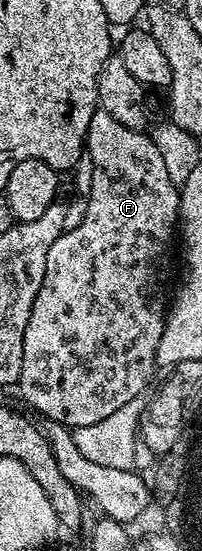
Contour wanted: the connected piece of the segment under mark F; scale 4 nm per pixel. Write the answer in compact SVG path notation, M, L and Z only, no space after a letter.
M98 109L92 115L92 123L88 123L88 131L86 132L86 147L84 150L85 156L90 157L90 194L84 197L86 210L84 211L84 219L80 223L80 227L75 229L67 229L65 233L60 235L60 239L56 239L56 243L52 243L52 251L48 251L48 263L44 271L44 283L40 287L40 291L36 295L36 303L32 303L32 311L28 319L28 327L24 327L24 359L22 360L22 370L18 376L17 392L22 392L22 397L35 409L38 413L43 413L43 418L46 421L55 421L61 425L69 427L71 430L79 429L80 427L88 427L92 423L100 423L100 419L108 419L108 415L112 415L112 411L116 411L119 407L124 407L124 403L129 403L132 399L136 399L136 395L146 393L151 388L150 376L156 370L156 362L158 359L158 348L160 347L160 339L164 335L164 327L166 326L166 314L168 312L168 293L162 290L162 284L166 281L166 268L170 265L170 257L166 252L170 249L170 240L175 240L176 226L178 220L178 199L180 196L179 186L174 185L168 177L168 170L164 165L164 156L158 152L153 136L147 135L141 129L129 129L124 127L124 123L116 123L116 119L112 119L112 115L108 115L108 111Z

